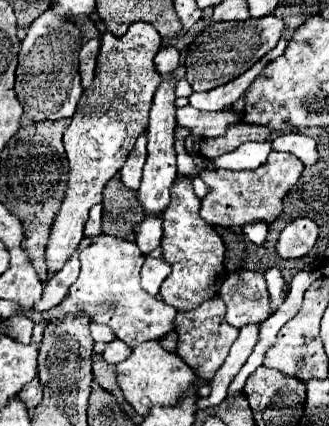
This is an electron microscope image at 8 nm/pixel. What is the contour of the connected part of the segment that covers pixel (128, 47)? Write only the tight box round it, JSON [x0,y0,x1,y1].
[46,22,164,274]

